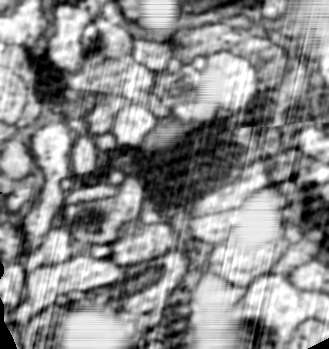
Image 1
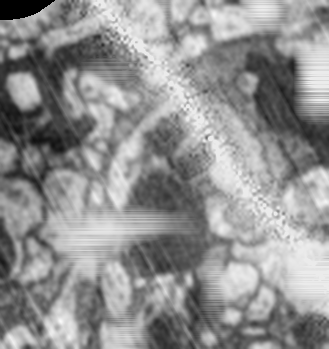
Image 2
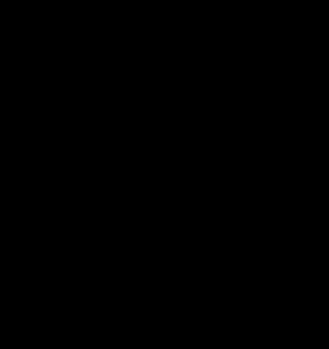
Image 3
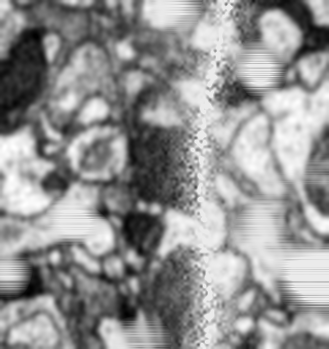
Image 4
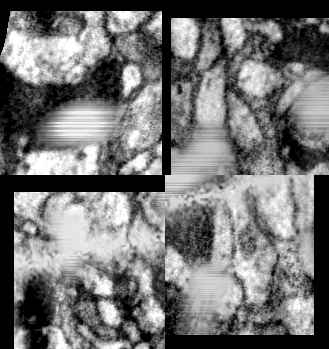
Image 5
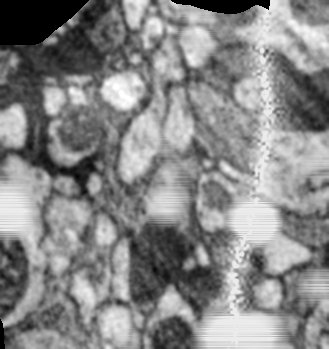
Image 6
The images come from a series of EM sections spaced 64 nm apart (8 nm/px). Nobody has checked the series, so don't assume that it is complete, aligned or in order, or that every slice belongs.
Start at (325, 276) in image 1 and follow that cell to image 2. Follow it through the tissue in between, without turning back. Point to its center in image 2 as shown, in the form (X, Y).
(5, 153)

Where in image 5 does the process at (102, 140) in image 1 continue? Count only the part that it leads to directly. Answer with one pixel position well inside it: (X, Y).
(129, 330)

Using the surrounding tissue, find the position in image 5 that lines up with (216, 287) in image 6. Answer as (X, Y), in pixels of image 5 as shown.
(160, 282)

